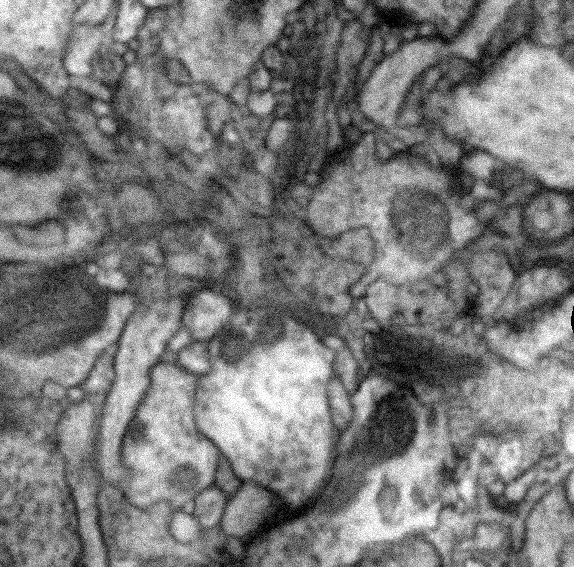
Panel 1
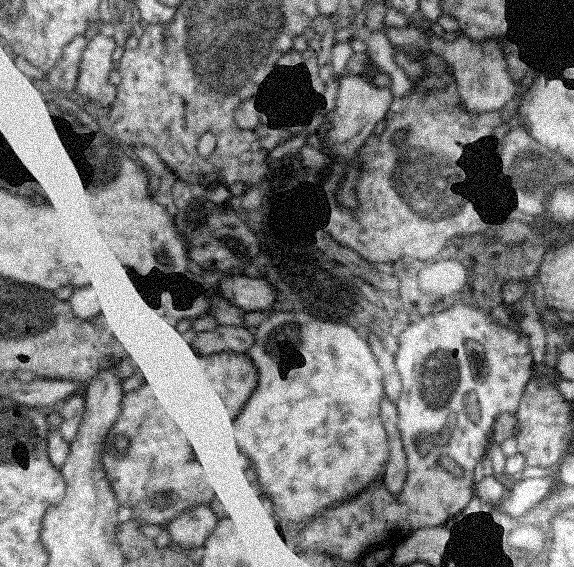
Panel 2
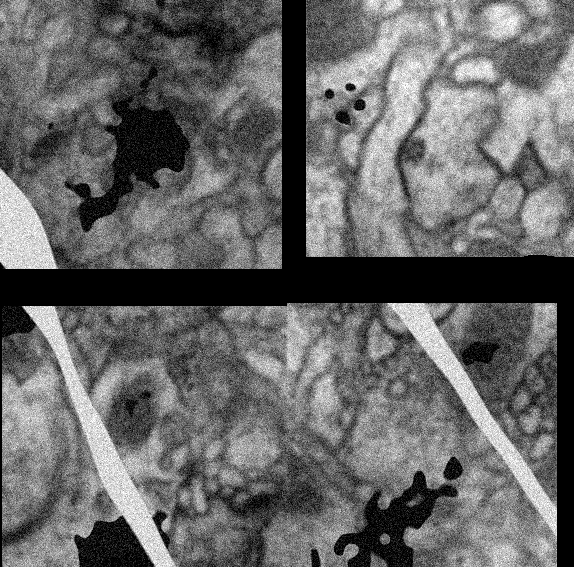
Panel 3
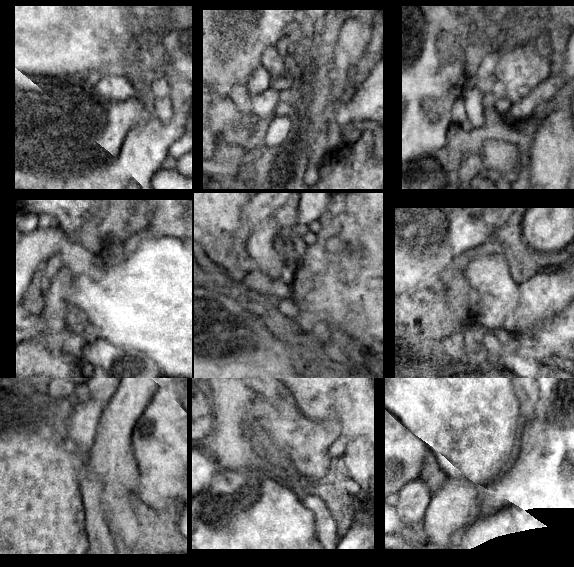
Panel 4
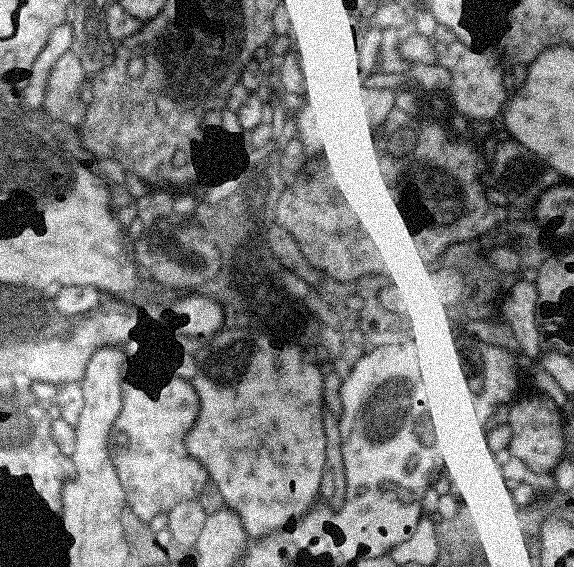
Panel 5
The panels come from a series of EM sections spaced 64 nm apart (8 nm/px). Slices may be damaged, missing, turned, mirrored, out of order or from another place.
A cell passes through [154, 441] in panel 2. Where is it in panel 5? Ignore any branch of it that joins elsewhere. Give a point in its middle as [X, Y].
[148, 449]

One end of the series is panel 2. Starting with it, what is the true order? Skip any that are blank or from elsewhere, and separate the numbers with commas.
2, 5, 3, 4, 1

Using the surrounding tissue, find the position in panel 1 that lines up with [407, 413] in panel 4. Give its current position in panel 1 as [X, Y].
[226, 441]

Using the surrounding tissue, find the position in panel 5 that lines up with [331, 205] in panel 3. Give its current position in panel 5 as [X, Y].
[48, 491]

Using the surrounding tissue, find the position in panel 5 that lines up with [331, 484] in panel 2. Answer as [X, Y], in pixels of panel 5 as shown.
[276, 510]

